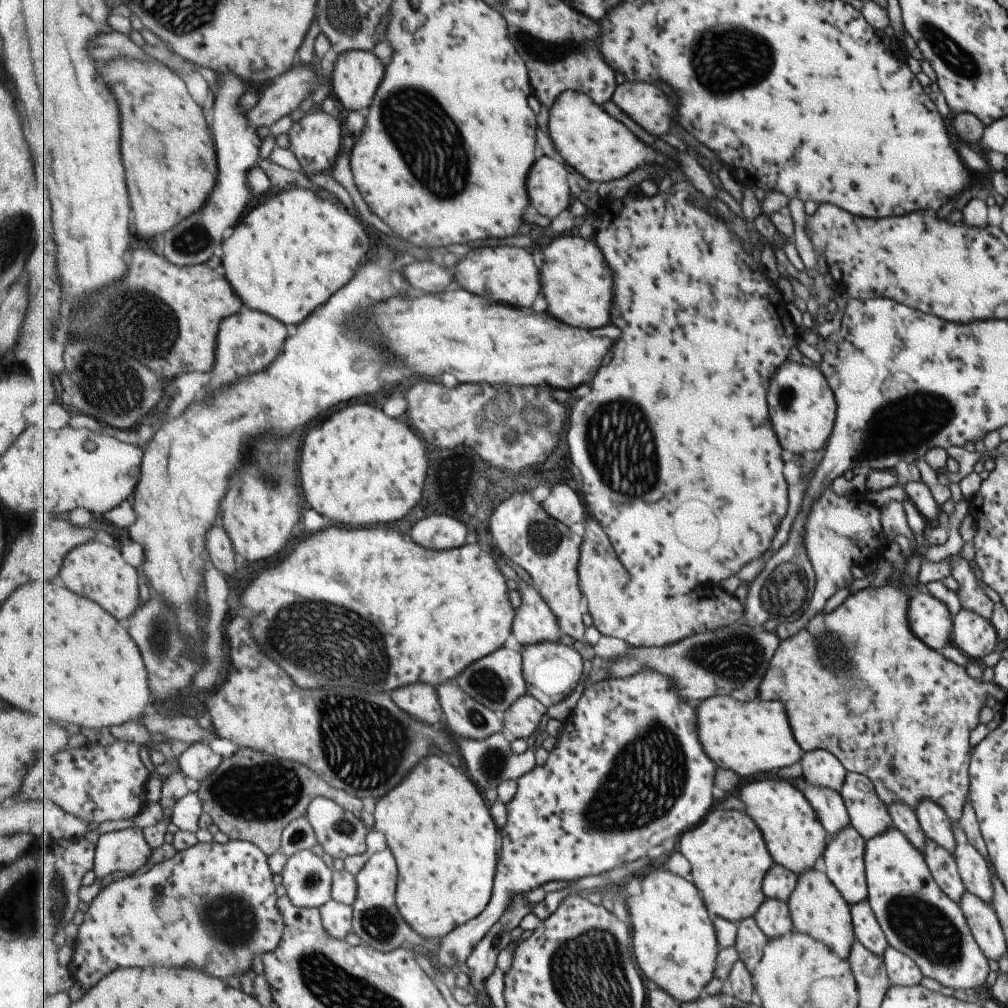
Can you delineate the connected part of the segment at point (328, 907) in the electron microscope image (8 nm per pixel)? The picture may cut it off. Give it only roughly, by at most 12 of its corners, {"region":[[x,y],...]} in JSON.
{"region":[[321,906],[325,930],[339,940],[353,931],[354,907]]}

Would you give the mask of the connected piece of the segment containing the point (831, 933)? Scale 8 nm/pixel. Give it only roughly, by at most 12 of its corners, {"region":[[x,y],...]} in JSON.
{"region":[[828,875],[798,877],[788,903],[797,932],[841,960],[856,941],[851,907]]}

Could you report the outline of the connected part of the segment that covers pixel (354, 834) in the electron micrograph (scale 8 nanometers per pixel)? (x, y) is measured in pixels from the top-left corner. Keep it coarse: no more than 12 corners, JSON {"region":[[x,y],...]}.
{"region":[[327,797],[306,816],[332,859],[368,851],[358,813]]}

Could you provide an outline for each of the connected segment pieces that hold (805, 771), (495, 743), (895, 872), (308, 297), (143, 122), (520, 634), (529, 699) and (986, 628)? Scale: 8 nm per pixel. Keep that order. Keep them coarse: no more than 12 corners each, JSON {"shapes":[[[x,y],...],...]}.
{"shapes":[[[827,750],[803,752],[809,786],[839,793],[847,772]],[[501,732],[455,736],[479,790],[498,790],[535,767]],[[865,842],[866,901],[888,946],[953,990],[989,967],[921,852]],[[289,188],[221,244],[246,308],[301,324],[371,248],[333,194]],[[153,60],[101,76],[121,106],[135,224],[157,236],[217,180],[203,108]],[[520,577],[513,623],[524,647],[558,641],[560,622],[540,591]],[[527,694],[503,712],[517,739],[542,729],[547,707]],[[965,608],[952,618],[951,644],[970,660],[998,642],[990,622]]]}

